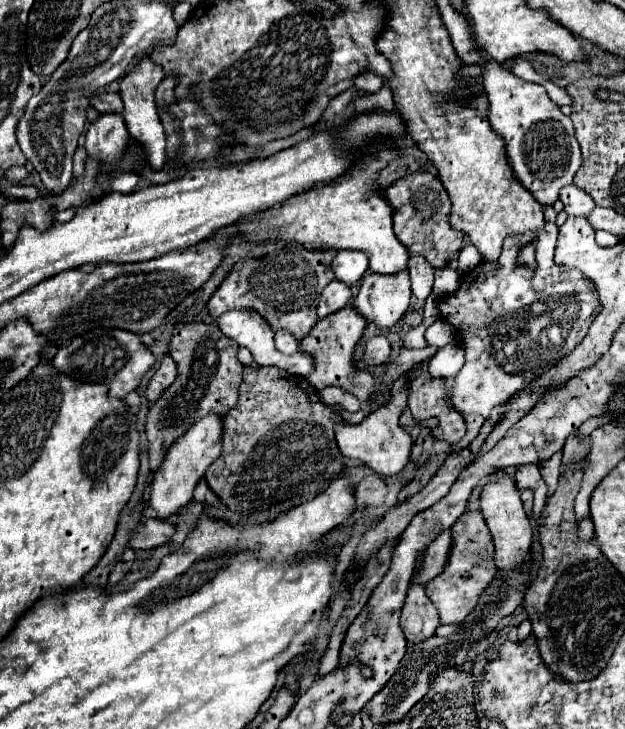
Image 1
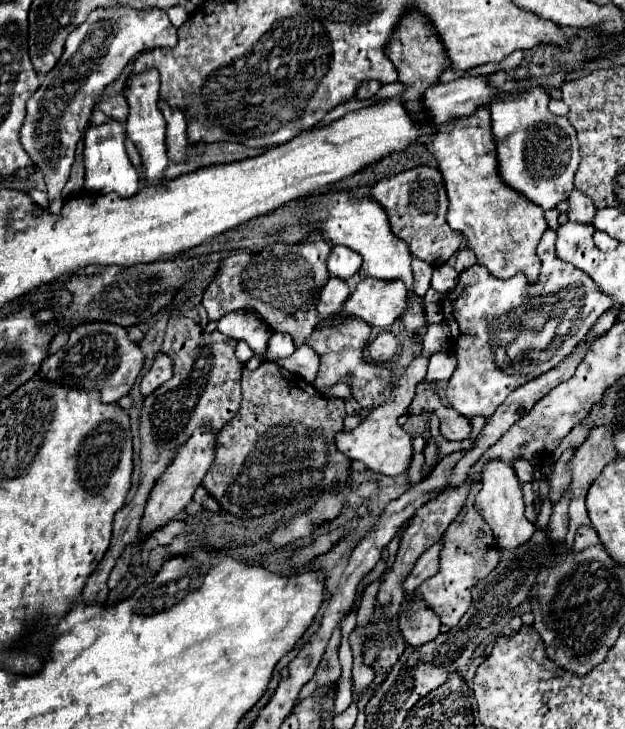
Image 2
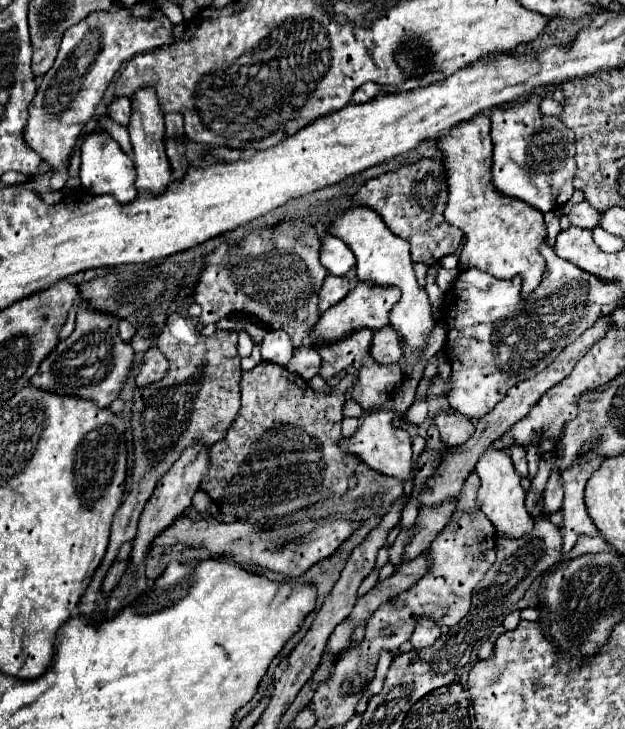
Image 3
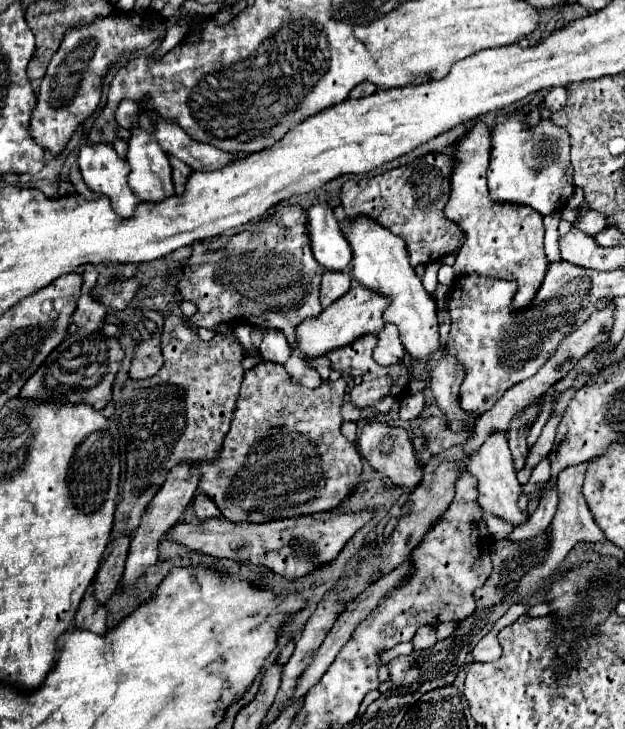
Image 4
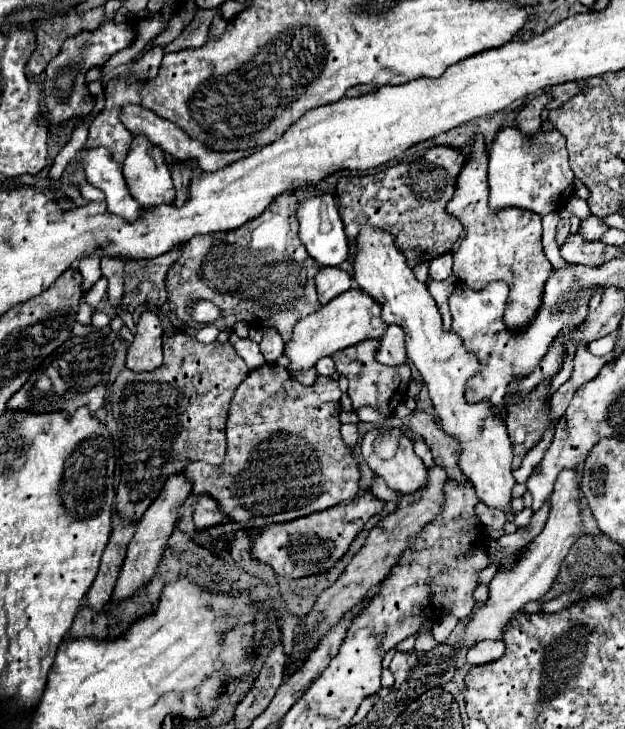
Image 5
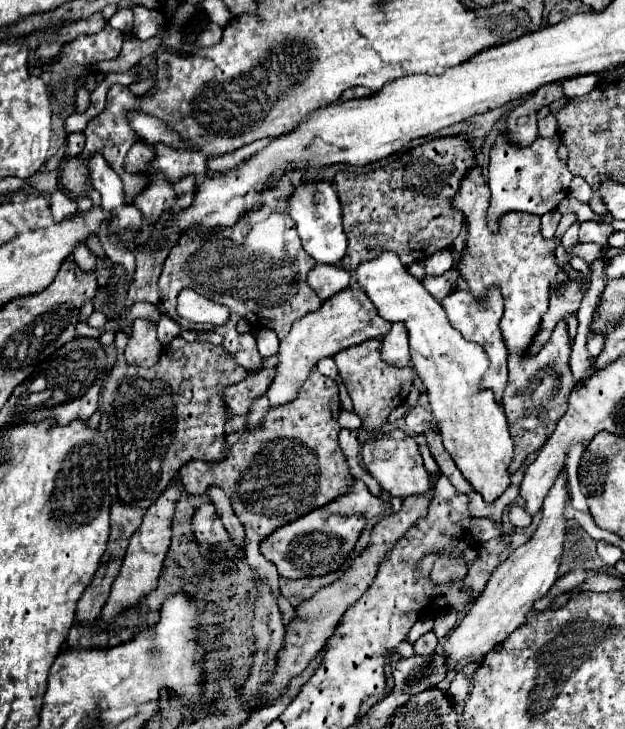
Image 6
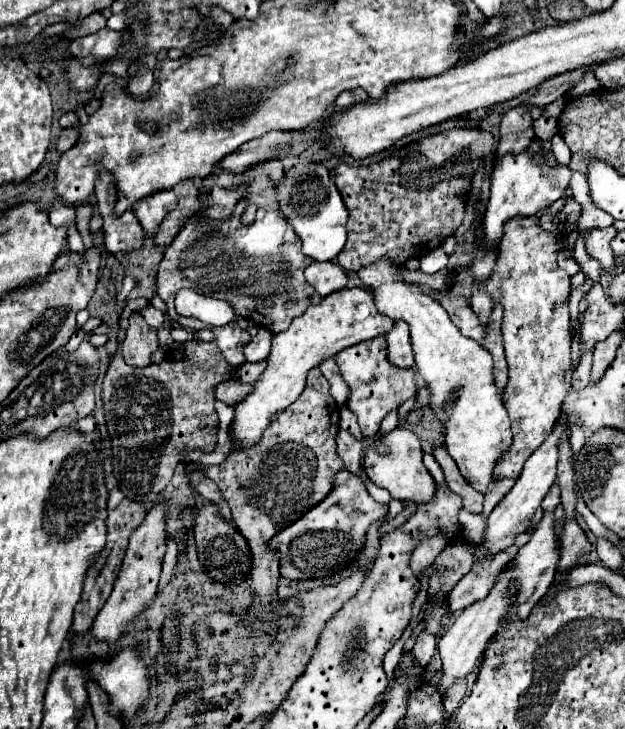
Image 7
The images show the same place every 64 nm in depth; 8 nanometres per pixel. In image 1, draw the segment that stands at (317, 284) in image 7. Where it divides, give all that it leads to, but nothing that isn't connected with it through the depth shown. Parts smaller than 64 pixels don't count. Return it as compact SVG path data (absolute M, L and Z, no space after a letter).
M332 280L322 296L320 296L320 304L318 304L318 316L324 318L328 314L334 314L338 310L342 310L344 306L348 306L352 302L352 292L350 286L340 282L340 280Z

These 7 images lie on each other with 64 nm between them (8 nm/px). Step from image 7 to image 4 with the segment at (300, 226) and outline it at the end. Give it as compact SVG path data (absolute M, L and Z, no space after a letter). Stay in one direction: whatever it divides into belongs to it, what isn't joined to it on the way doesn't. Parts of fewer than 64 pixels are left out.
M328 202L312 204L306 210L306 234L314 258L326 270L344 270L352 260L352 250L342 234L338 218Z

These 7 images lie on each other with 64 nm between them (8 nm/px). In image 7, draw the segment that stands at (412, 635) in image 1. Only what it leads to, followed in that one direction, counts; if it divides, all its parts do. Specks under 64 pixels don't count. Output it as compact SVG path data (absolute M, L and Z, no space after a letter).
M420 634L416 638L412 654L422 666L426 666L430 662L430 658L436 654L436 638L432 634Z

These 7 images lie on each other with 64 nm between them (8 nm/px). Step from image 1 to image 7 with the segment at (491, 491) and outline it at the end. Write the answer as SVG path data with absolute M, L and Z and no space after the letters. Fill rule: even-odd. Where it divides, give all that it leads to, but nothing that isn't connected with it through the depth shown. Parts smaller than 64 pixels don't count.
M388 258L370 266L363 266L357 274L368 288L372 288L376 308L382 314L394 320L402 318L404 322L408 322L416 368L432 390L432 408L442 420L448 454L456 460L466 482L474 490L486 492L488 484L494 480L492 468L500 458L500 452L508 448L512 436L510 418L494 382L490 352L484 350L476 340L462 336L462 332L452 324L448 312L440 306L440 302L424 294L420 288L402 282L398 278L396 264L392 264ZM452 390L460 390L460 396L454 404L454 412L450 416L444 416L442 404Z

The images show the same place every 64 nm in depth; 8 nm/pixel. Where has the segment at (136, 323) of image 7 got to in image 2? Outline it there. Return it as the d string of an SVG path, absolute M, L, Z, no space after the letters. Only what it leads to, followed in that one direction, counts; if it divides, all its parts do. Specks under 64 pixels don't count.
M158 352L156 356L154 356L154 362L152 362L152 366L150 366L150 370L142 376L142 380L140 380L140 392L146 396L148 392L154 392L160 384L164 384L168 378L172 376L172 360L166 356L166 354L162 354L162 352Z

